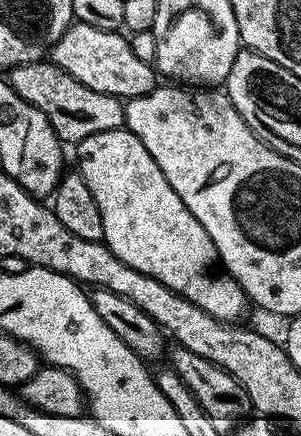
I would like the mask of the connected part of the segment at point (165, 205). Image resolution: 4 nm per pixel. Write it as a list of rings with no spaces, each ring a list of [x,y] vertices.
[[[123,126],[104,130],[79,140],[76,145],[78,164],[76,170],[88,182],[92,198],[100,206],[104,218],[102,240],[132,270],[164,282],[200,310],[217,320],[241,321],[242,311],[248,301],[242,287],[220,267],[218,251],[208,238],[208,230],[180,202],[176,190],[168,186],[168,178],[156,166],[156,158],[144,150],[144,142]]]

